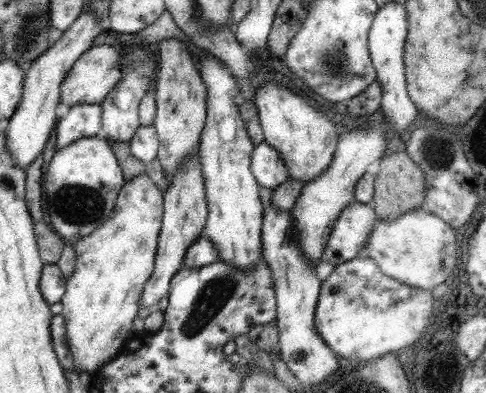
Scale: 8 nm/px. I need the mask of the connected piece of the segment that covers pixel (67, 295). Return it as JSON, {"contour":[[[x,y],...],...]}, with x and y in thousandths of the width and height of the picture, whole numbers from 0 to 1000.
{"contour":[[[286,443],[270,450],[270,458],[257,458],[257,463],[253,463],[253,473],[245,478],[245,489],[237,504],[233,539],[224,552],[224,560],[218,560],[189,593],[179,595],[179,601],[171,601],[163,613],[148,621],[148,631],[152,636],[152,684],[136,710],[134,743],[123,763],[128,779],[123,802],[130,807],[130,819],[134,824],[134,855],[138,860],[136,875],[138,885],[142,885],[140,901],[148,921],[146,934],[154,941],[154,947],[179,947],[181,954],[191,957],[206,936],[212,936],[212,929],[228,921],[228,916],[245,901],[245,891],[249,891],[253,873],[261,870],[257,855],[265,852],[270,819],[274,819],[274,809],[282,804],[282,789],[286,789],[286,753],[290,740],[296,735],[298,718],[302,718],[302,710],[315,692],[317,651],[331,580],[333,550],[335,491],[323,481],[302,443]]]}

